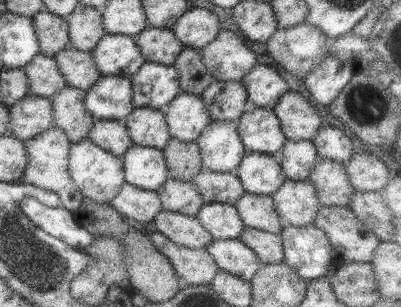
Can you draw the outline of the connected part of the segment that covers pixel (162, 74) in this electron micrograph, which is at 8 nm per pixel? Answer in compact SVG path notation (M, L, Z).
M145 62L130 78L131 105L163 111L180 93L179 76L171 65Z

